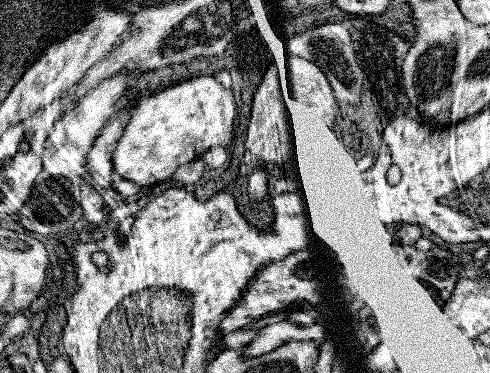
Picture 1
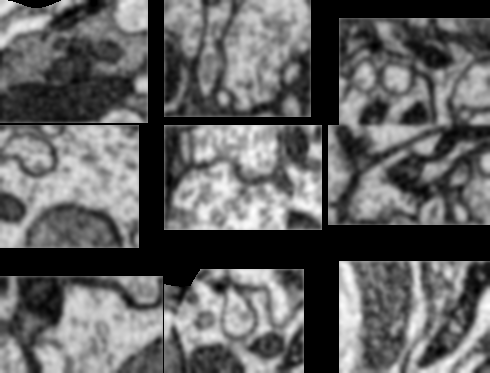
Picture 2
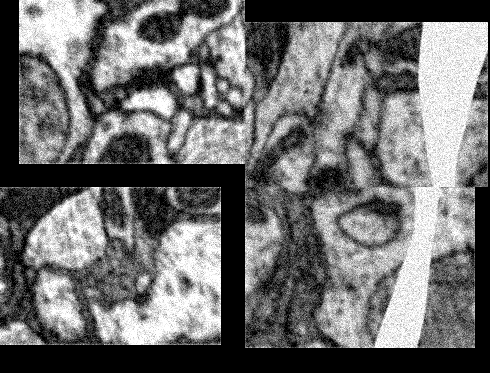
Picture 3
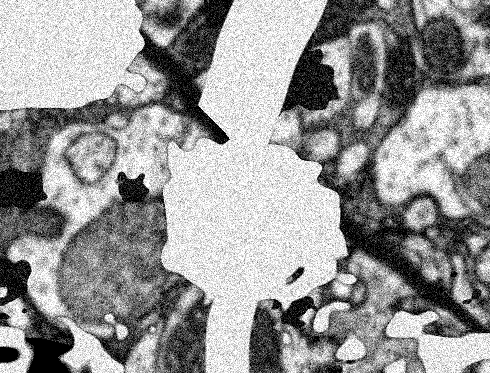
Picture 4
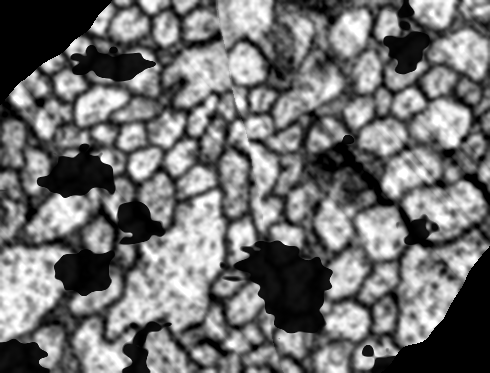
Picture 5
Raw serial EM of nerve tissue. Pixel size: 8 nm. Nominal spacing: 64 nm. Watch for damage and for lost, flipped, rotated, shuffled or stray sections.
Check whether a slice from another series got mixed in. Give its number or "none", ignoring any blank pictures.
5

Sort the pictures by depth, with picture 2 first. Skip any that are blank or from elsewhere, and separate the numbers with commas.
2, 4, 3, 1

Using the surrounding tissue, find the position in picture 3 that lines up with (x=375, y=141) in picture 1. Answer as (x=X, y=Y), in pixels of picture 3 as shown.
(x=147, y=252)

